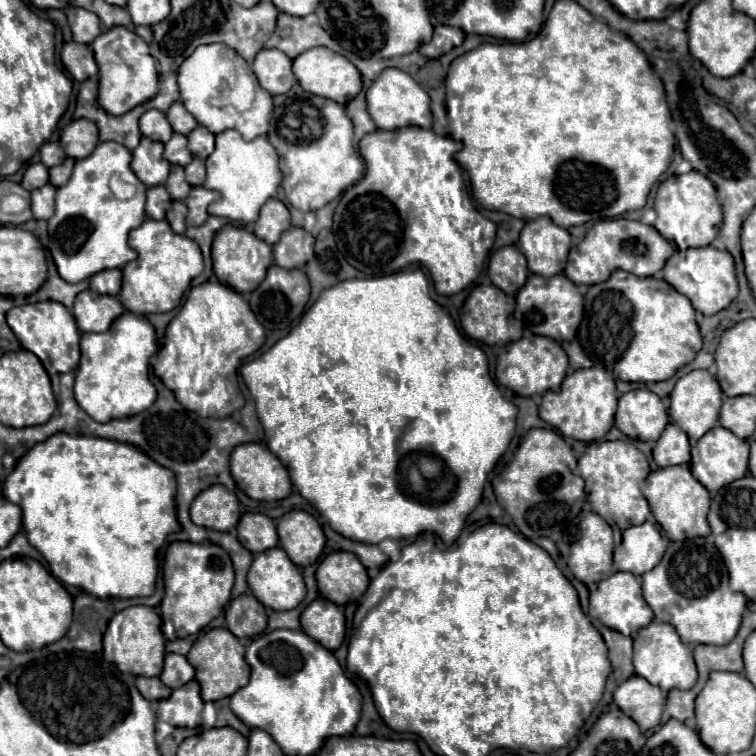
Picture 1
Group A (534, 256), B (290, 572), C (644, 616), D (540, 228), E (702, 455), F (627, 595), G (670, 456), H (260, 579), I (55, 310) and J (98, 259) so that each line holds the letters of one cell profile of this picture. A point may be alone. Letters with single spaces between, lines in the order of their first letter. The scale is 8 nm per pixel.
A D
B H
C F
E
G
I
J

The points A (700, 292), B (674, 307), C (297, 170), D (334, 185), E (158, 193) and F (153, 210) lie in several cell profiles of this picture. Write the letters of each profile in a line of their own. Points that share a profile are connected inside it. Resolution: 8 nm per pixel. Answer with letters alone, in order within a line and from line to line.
A
B
C D
E F

